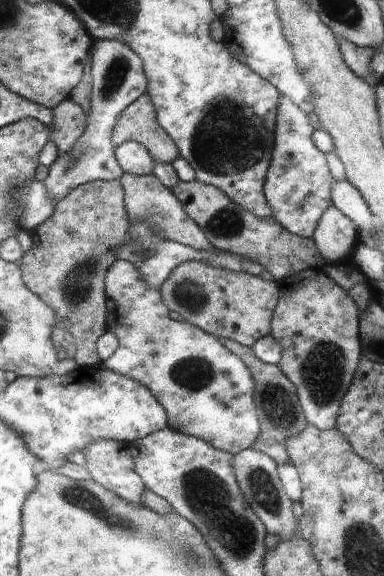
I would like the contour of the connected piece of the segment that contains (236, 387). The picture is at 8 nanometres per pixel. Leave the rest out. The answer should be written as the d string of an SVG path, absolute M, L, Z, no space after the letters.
M117 259L112 263L112 267L108 269L106 286L108 310L107 330L111 330L117 336L118 346L115 353L103 363L108 368L128 375L129 377L140 381L143 385L148 386L156 396L157 401L160 401L160 404L167 410L169 428L173 428L174 430L178 430L184 434L189 434L190 436L201 438L203 441L209 442L215 449L225 450L233 456L236 453L245 451L247 448L251 448L253 442L259 435L260 423L254 406L255 382L252 378L252 372L246 365L245 361L240 357L237 357L236 354L227 349L227 347L225 347L218 338L212 334L208 334L205 330L187 322L183 323L183 320L173 321L173 319L169 319L169 315L167 315L167 313L163 313L165 302L164 298L160 294L160 290L148 286L146 281L141 277L140 271L137 269L136 265L129 263L129 261Z

